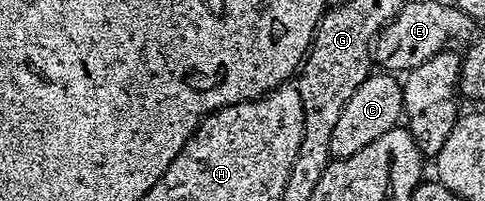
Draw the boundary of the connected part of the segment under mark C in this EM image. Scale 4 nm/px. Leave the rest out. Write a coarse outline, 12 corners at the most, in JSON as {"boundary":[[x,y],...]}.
{"boundary":[[370,74],[331,133],[332,159],[351,158],[405,110],[402,81]]}

